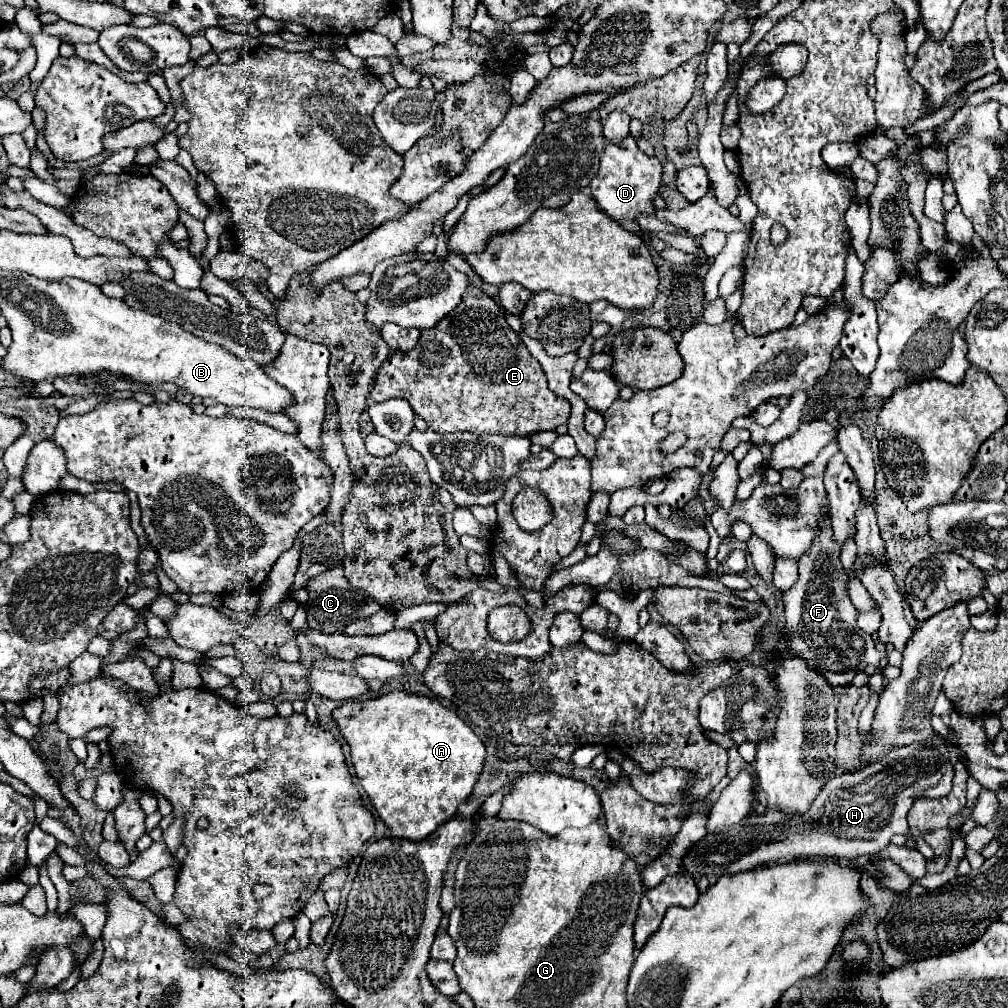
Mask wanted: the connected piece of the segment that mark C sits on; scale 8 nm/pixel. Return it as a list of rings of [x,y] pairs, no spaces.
[[[331,568],[329,572],[323,572],[321,576],[315,576],[307,584],[309,600],[307,600],[307,624],[311,628],[317,628],[321,632],[343,632],[347,624],[373,616],[375,612],[381,610],[381,604],[375,604],[367,592],[359,592],[359,588],[351,588],[349,580],[343,574],[343,568]]]

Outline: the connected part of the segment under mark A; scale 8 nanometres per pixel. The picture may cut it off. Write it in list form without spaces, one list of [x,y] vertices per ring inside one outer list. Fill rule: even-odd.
[[[395,690],[373,700],[347,702],[333,710],[333,722],[351,748],[351,762],[359,784],[365,788],[377,814],[391,828],[395,838],[425,840],[453,818],[457,806],[471,794],[485,762],[485,746],[477,734],[455,712],[427,696]]]

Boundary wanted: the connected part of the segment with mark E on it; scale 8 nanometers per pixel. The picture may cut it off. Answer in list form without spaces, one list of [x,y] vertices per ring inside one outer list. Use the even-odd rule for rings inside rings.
[[[469,286],[463,302],[437,328],[423,330],[411,352],[393,352],[375,376],[371,400],[405,398],[431,430],[529,436],[567,424],[571,404],[547,388],[541,364],[509,328],[495,300]]]

